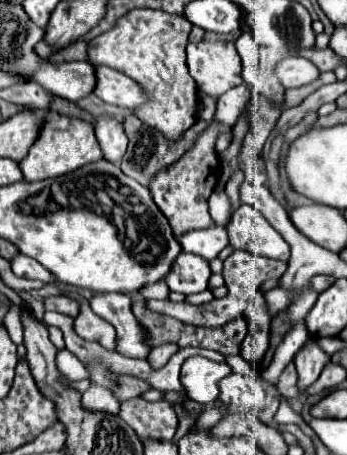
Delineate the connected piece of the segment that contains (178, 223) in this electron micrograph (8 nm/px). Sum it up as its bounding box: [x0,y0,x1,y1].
[150,123,233,237]

